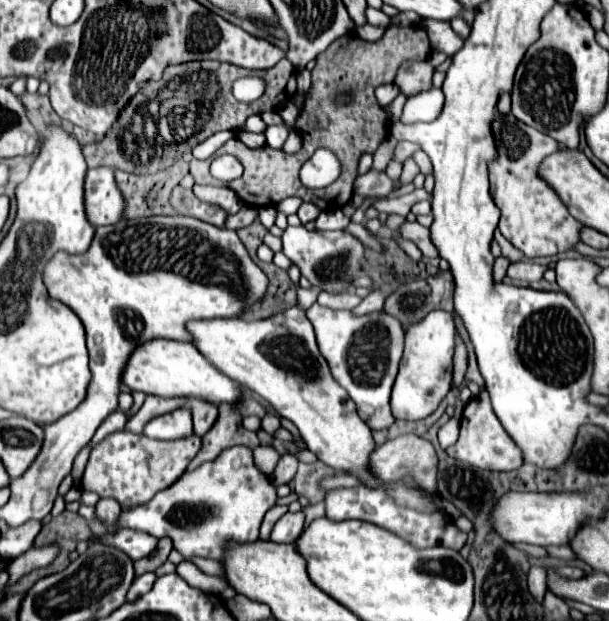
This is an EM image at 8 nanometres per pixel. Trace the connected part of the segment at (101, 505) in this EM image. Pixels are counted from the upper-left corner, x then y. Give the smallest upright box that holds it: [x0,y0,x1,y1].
[96,499,120,523]

